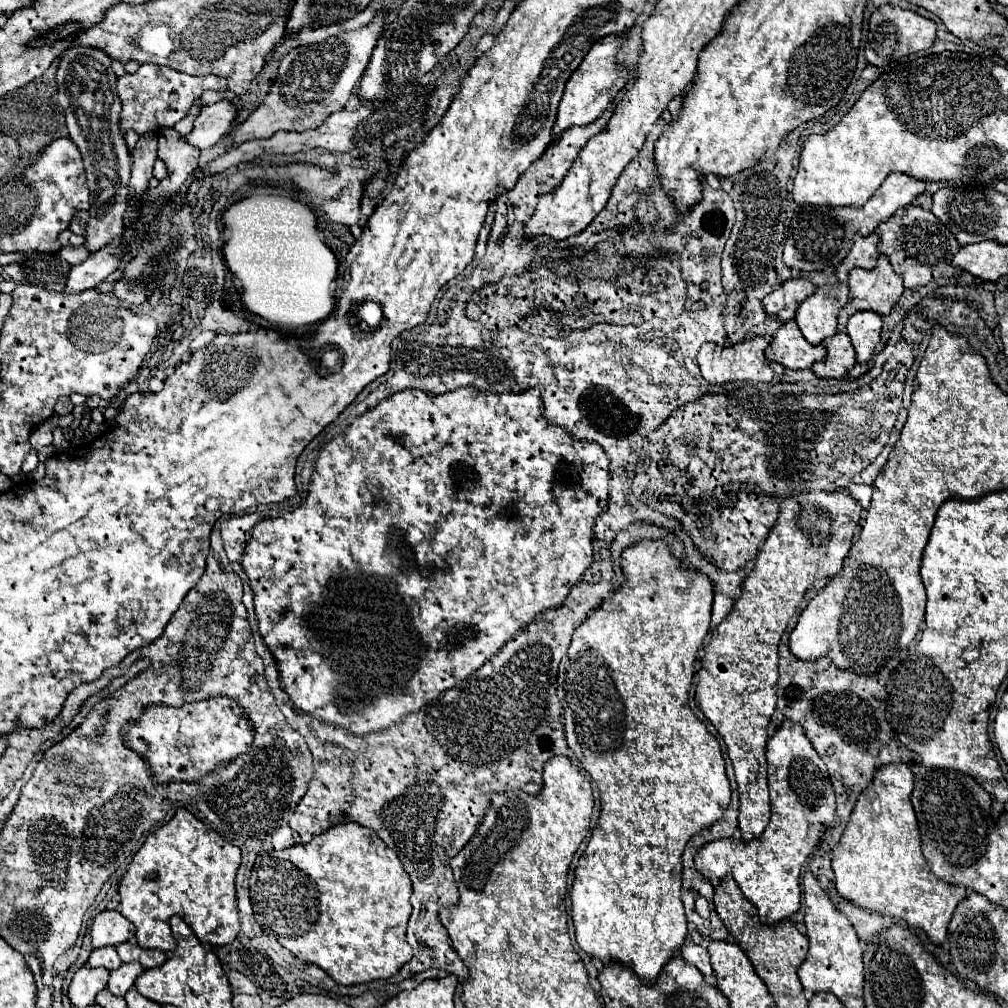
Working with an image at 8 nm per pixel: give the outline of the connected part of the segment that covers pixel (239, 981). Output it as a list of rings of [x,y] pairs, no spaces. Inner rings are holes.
[[[231,970],[227,974],[227,978],[229,978],[229,984],[231,984],[233,992],[243,992],[243,994],[255,994],[257,992],[253,982],[247,976],[243,976],[241,972],[237,972],[237,970]]]

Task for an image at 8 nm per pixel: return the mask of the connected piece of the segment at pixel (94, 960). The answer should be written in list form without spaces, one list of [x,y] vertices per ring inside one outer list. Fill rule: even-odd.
[[[105,946],[105,948],[99,948],[99,950],[93,950],[91,956],[89,956],[89,966],[91,968],[97,968],[97,966],[103,966],[107,970],[115,970],[121,966],[121,960],[117,956],[117,950],[113,946]]]

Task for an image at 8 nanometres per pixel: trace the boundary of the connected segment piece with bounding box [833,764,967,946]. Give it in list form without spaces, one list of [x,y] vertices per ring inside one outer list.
[[[889,764],[877,768],[871,786],[859,796],[859,802],[851,814],[849,826],[835,848],[833,856],[833,872],[835,884],[841,898],[851,900],[851,904],[859,906],[861,910],[879,912],[885,916],[897,918],[903,926],[921,928],[935,946],[941,946],[947,938],[949,922],[957,904],[967,896],[965,886],[953,886],[939,878],[935,878],[921,854],[921,840],[919,840],[919,826],[915,818],[915,810],[911,806],[911,790],[913,790],[913,774],[907,764]]]

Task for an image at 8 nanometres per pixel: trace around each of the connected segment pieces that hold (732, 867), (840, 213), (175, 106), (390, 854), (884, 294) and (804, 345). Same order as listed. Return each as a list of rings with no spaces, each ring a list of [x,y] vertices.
[[[783,722],[783,726],[769,738],[767,764],[771,822],[765,832],[751,842],[723,838],[711,842],[711,846],[705,844],[699,854],[695,854],[695,868],[709,882],[733,876],[745,898],[757,906],[761,922],[773,926],[799,910],[799,876],[803,866],[813,860],[813,854],[819,850],[823,834],[835,824],[835,794],[825,762],[795,722]]]
[[[893,172],[889,174],[879,190],[869,198],[863,208],[827,208],[821,206],[821,214],[801,214],[801,210],[787,224],[787,238],[783,246],[783,262],[787,268],[797,268],[799,272],[815,272],[825,268],[837,268],[839,262],[849,254],[855,232],[861,236],[869,236],[875,232],[877,224],[891,218],[899,208],[907,208],[921,192],[925,184],[905,174]]]
[[[141,64],[141,68],[133,74],[123,74],[117,80],[117,90],[121,96],[123,112],[121,112],[121,132],[135,130],[137,134],[157,132],[161,128],[169,128],[181,118],[189,114],[189,108],[197,96],[205,90],[225,90],[227,82],[219,76],[205,76],[195,78],[183,72],[175,72],[165,66],[155,64]]]
[[[355,822],[333,826],[313,836],[307,846],[295,844],[281,852],[273,850],[257,856],[251,870],[251,902],[259,926],[267,934],[277,936],[277,942],[291,950],[293,956],[323,968],[335,982],[345,986],[391,978],[411,960],[413,950],[405,942],[407,920],[411,916],[411,892],[409,874],[403,870],[395,850],[387,848],[373,830]]]
[[[881,254],[873,270],[855,268],[849,274],[849,302],[839,314],[839,328],[847,324],[847,318],[857,310],[871,310],[879,316],[887,316],[903,294],[903,278],[895,274],[889,260]]]
[[[795,320],[785,322],[773,336],[773,342],[765,350],[765,358],[771,362],[779,362],[791,370],[805,370],[811,368],[813,362],[823,360],[825,348],[811,346],[803,334],[799,334],[799,326]]]

